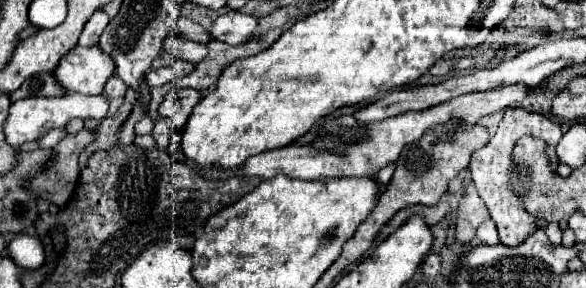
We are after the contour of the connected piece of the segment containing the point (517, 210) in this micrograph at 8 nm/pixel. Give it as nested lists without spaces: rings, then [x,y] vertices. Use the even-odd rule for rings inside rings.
[[[506,109],[504,113],[504,119],[500,121],[500,127],[496,131],[496,135],[488,141],[486,147],[474,151],[472,159],[470,159],[470,173],[472,173],[472,179],[474,179],[474,185],[482,197],[482,201],[486,203],[496,227],[498,227],[498,233],[500,233],[500,243],[502,245],[520,245],[526,241],[526,237],[530,233],[534,233],[536,229],[540,229],[538,225],[538,217],[530,215],[524,207],[522,207],[522,201],[518,199],[518,195],[514,193],[514,189],[510,187],[510,171],[514,167],[512,160],[512,150],[516,141],[522,137],[522,135],[534,135],[534,137],[540,137],[544,143],[548,143],[548,159],[550,159],[550,169],[554,169],[558,173],[558,159],[556,159],[556,145],[562,137],[562,129],[560,129],[560,123],[540,115],[540,113],[530,113],[526,109]]]

